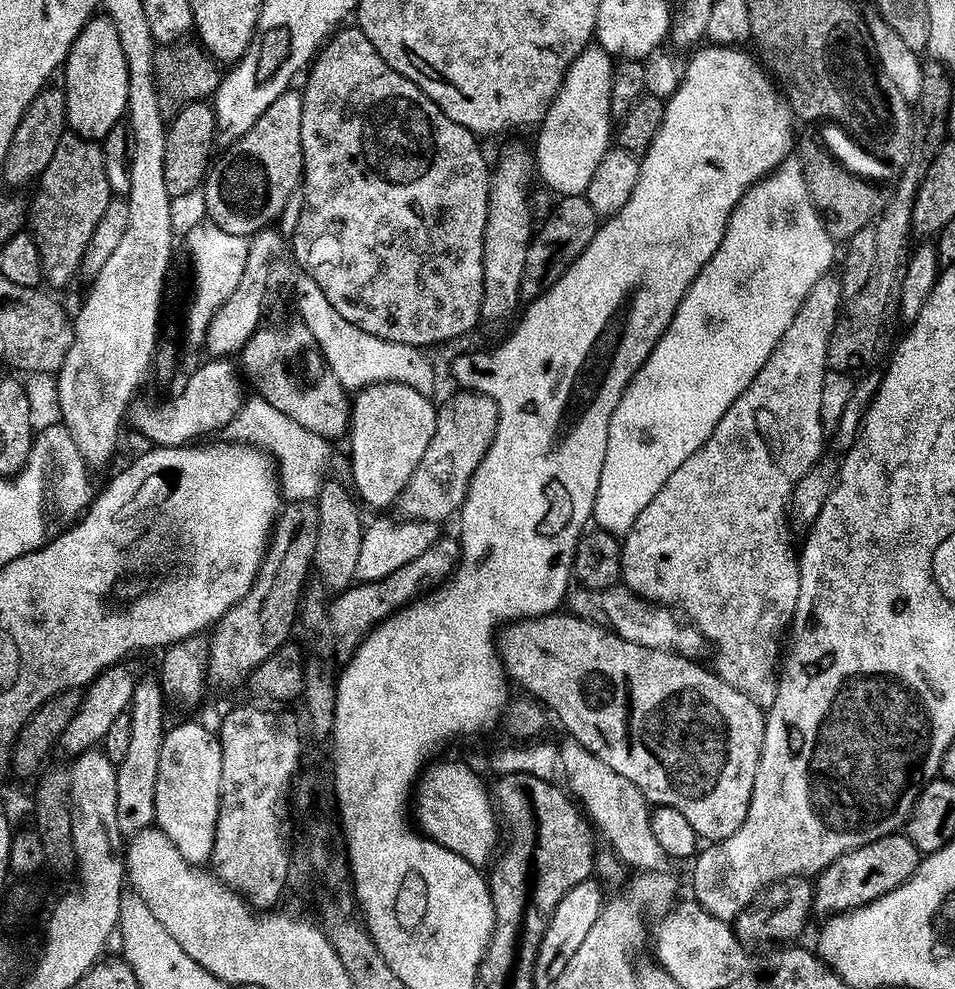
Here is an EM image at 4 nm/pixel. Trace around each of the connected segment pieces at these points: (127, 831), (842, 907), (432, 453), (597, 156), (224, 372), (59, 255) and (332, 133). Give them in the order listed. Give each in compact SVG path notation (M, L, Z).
M157 679L142 680L137 683L129 716L134 730L134 738L130 742L130 751L126 754L126 762L122 762L116 770L118 778L118 814L116 815L116 832L125 838L137 836L156 823L156 791L158 790L158 770L160 769L160 751L164 745L166 727L164 728L164 704L166 697Z
M893 834L856 848L820 873L814 884L815 911L821 912L824 918L831 918L873 904L878 898L901 888L920 869L921 863L922 854L904 834Z
M468 391L468 392L464 394L460 394L450 399L441 408L437 418L435 415L432 433L431 436L429 437L430 447L428 450L426 450L425 457L422 458L422 461L420 461L420 463L418 464L418 468L414 472L413 477L410 478L410 482L407 483L407 486L398 501L398 509L400 508L401 512L406 516L404 518L408 519L409 521L419 522L419 523L442 524L442 521L450 517L452 517L453 519L463 509L464 503L468 498L469 486L472 485L473 476L476 473L478 466L480 466L482 462L485 460L485 456L489 452L490 446L493 445L493 440L497 434L498 418L500 417L500 415L498 414L497 404L494 402L493 399L486 398L485 395L478 395L475 391Z
M608 55L604 62L606 64L602 68L594 60L592 82L578 82L578 86L574 86L576 80L572 82L570 78L565 78L562 90L552 104L552 109L548 111L544 123L539 125L540 141L536 144L534 164L537 169L541 168L543 164L552 164L550 168L558 170L552 174L554 178L558 178L556 180L558 184L550 182L550 186L554 186L554 194L557 197L585 195L590 182L594 180L594 174L598 170L602 158L610 151L608 128L606 125L600 124L600 100L607 101L611 94L613 57Z
M224 358L213 360L216 361L204 365L189 378L176 400L156 406L148 404L143 398L134 400L129 408L129 425L132 424L151 445L159 448L187 447L197 441L194 440L196 438L227 429L246 403L244 382L233 361Z
M75 134L65 135L54 154L54 162L50 162L50 166L40 177L38 187L40 193L37 194L36 201L30 204L30 224L32 222L30 236L40 252L41 270L46 284L52 288L64 288L68 284L68 279L81 267L86 250L94 238L94 230L98 230L98 222L102 222L102 214L106 214L106 206L110 206L114 198L108 181L103 147Z
M344 26L339 29L329 39L328 43L320 49L314 63L311 65L310 73L312 77L308 80L308 85L302 88L304 98L304 109L302 110L302 150L304 151L304 175L302 177L302 196L304 192L304 213L300 216L300 225L296 228L296 237L292 240L292 252L296 255L296 260L301 264L303 271L311 276L316 287L321 288L328 298L341 309L360 308L360 316L353 315L351 322L354 327L361 328L366 334L378 337L384 341L394 344L405 344L406 346L416 347L421 350L429 350L435 344L444 344L447 340L456 340L459 336L464 336L467 332L472 332L476 328L476 323L481 323L482 302L484 301L484 235L488 225L488 201L492 198L492 186L490 183L490 164L484 161L484 152L480 149L481 141L476 133L464 128L461 124L456 123L453 117L447 115L439 103L435 104L432 100L424 97L424 92L412 80L407 80L400 72L395 72L386 61L380 57L381 49L372 43L368 35L360 29L359 26Z

